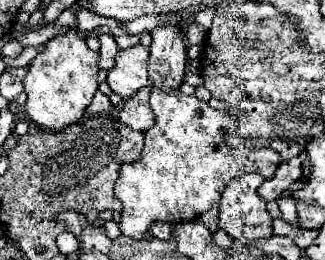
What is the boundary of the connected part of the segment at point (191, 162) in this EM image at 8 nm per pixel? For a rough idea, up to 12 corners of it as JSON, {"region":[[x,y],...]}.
{"region":[[152,89],[156,123],[114,185],[144,239],[218,205],[230,179],[274,175],[270,147],[228,147],[224,113]]}

